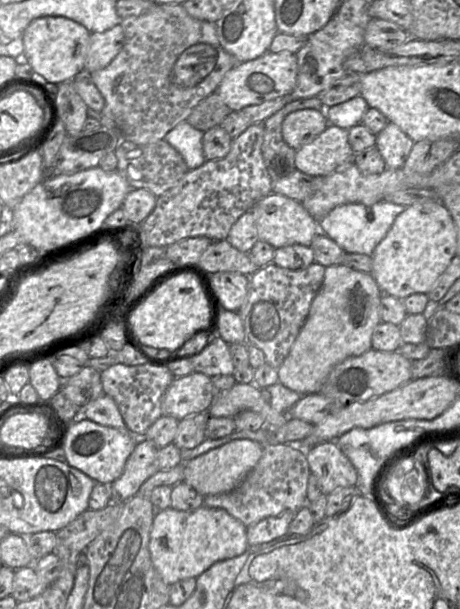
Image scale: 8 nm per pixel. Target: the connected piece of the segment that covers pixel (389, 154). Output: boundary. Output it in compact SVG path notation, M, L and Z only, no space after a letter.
M388 122L386 127L376 135L376 147L383 157L387 168L402 168L407 160L414 141L399 126Z

